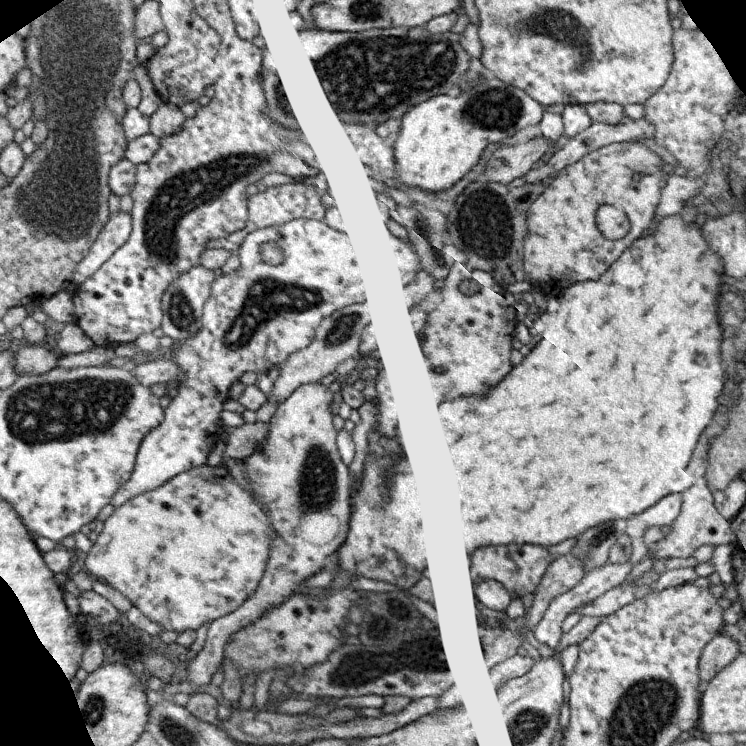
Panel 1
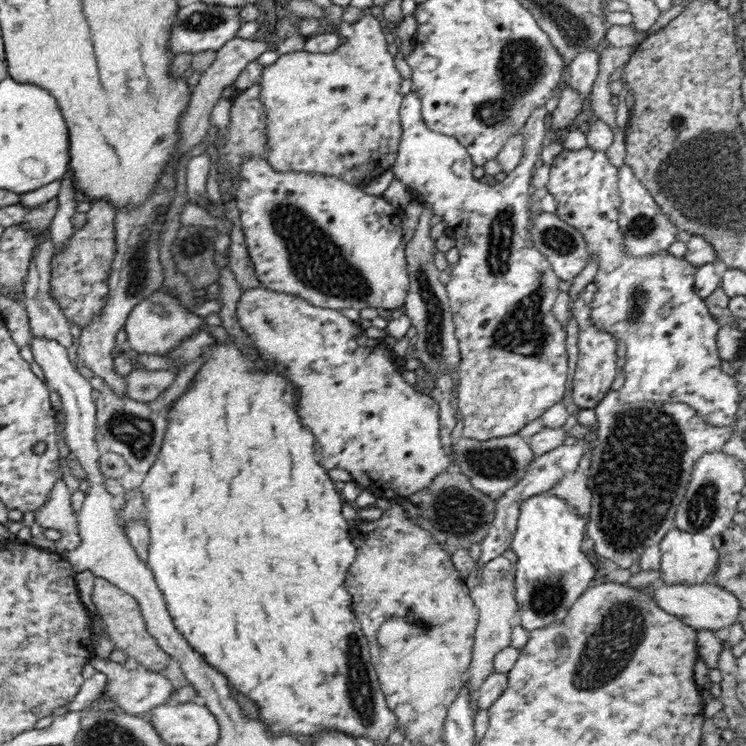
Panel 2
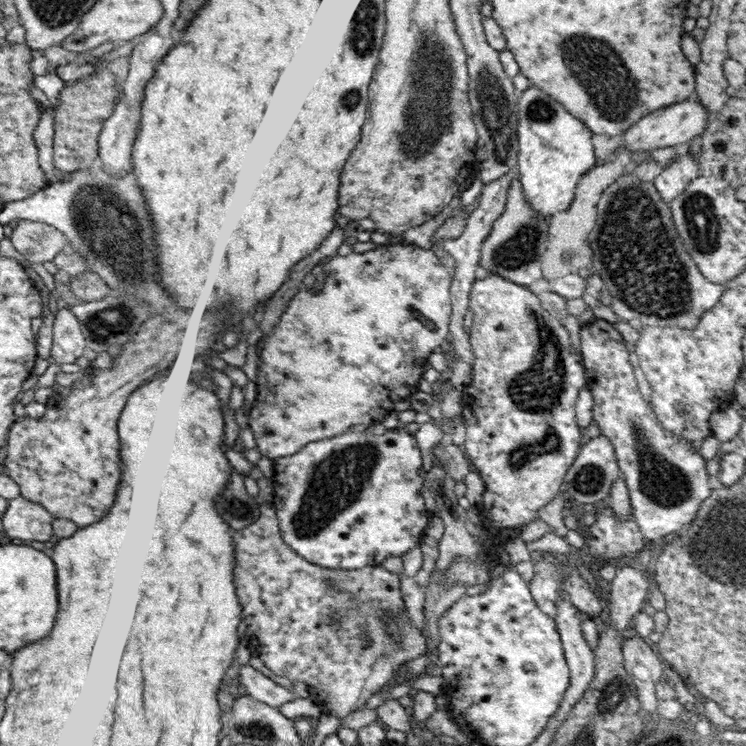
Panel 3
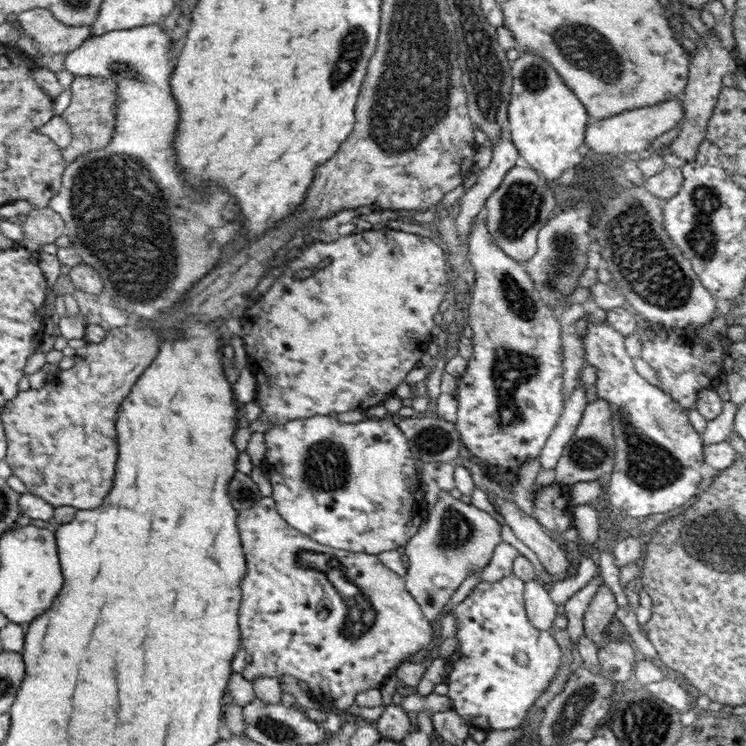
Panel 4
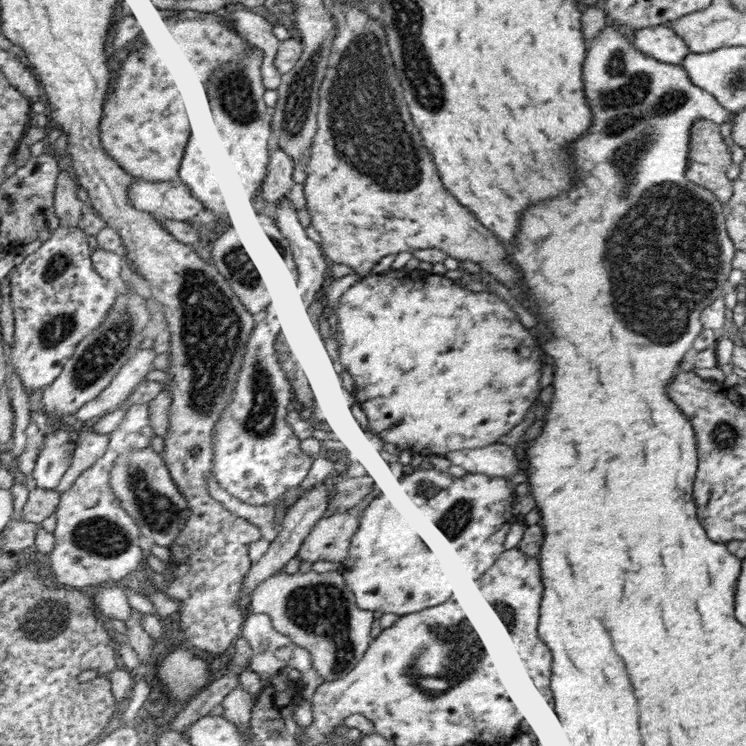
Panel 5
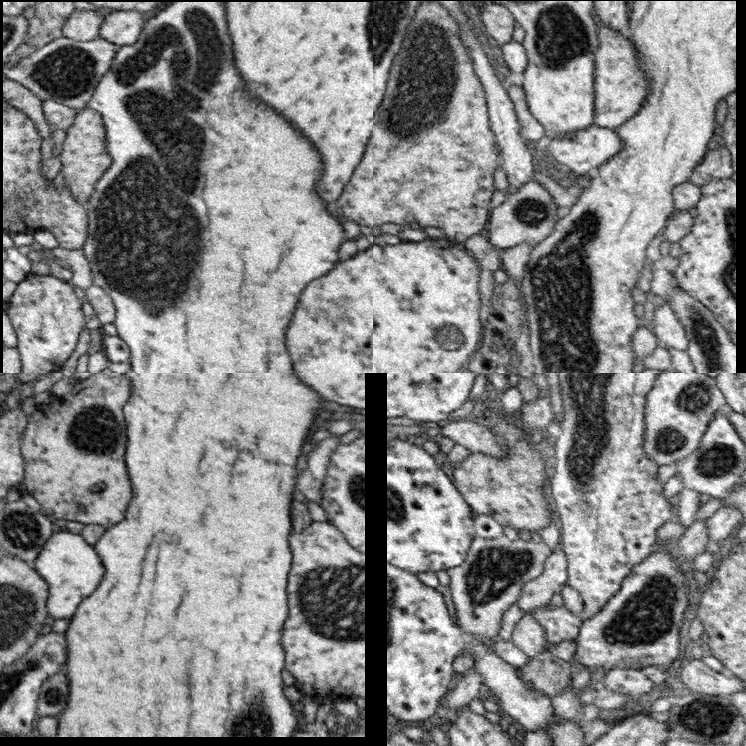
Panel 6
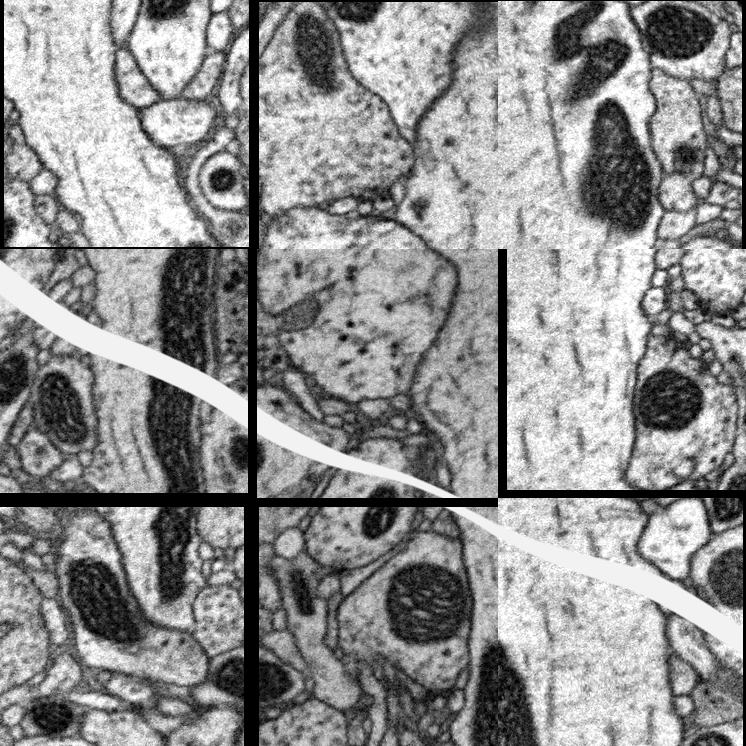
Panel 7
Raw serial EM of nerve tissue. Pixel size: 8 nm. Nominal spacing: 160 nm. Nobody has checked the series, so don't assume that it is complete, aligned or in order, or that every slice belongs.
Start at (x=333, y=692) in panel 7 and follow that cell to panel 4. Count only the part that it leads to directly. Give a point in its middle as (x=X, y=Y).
(x=455, y=540)

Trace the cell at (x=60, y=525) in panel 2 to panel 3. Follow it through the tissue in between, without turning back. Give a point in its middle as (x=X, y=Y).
(x=36, y=242)

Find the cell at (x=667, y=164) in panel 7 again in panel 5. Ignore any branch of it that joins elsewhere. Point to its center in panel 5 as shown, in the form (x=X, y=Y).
(x=709, y=157)

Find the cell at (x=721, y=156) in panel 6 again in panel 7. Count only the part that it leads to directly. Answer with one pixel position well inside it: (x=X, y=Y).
(x=24, y=161)

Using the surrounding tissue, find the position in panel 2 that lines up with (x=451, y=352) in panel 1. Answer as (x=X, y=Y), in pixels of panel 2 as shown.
(x=378, y=418)

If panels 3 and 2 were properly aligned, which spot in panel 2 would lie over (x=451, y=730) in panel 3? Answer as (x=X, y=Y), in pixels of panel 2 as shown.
(x=424, y=0)

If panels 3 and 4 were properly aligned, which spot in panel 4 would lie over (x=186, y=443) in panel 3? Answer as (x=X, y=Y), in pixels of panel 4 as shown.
(x=173, y=422)

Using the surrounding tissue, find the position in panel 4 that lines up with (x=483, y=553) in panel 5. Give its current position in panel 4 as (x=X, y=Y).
(x=309, y=508)

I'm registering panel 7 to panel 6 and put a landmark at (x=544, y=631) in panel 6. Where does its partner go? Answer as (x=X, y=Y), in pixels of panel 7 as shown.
(x=222, y=629)

